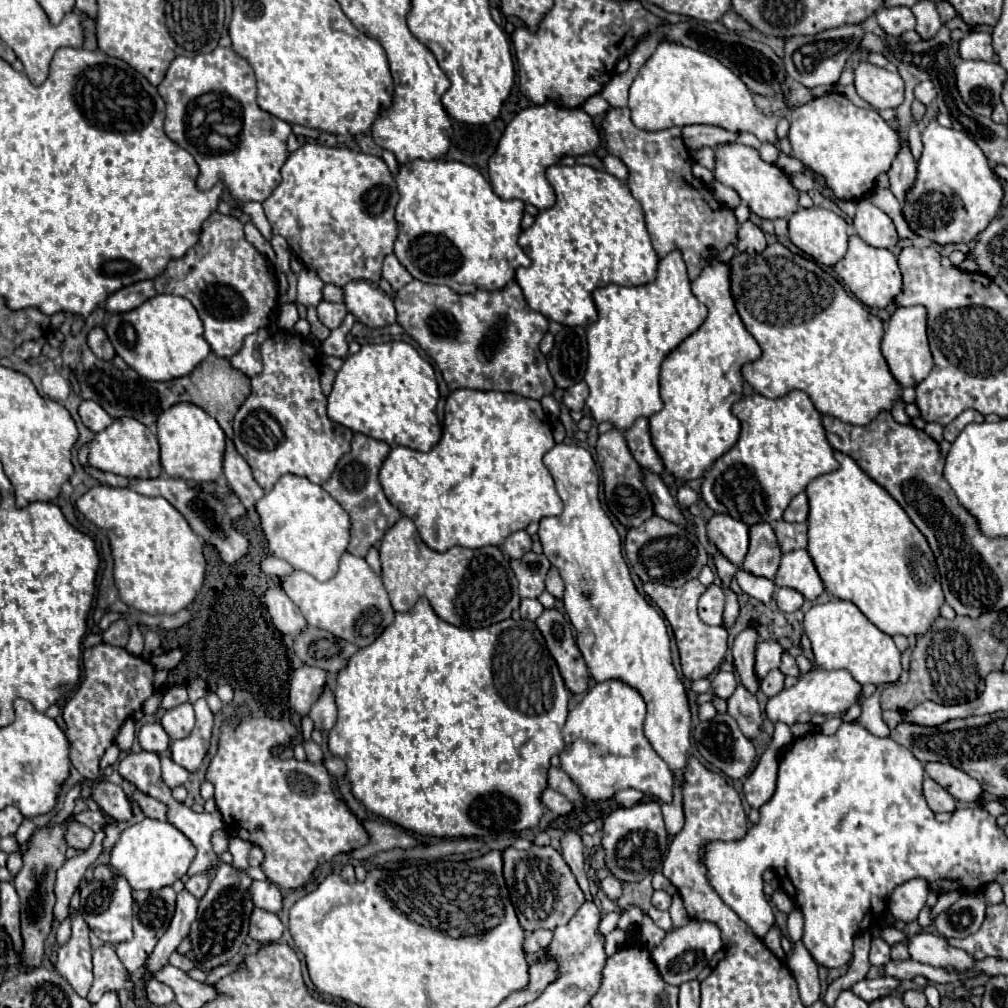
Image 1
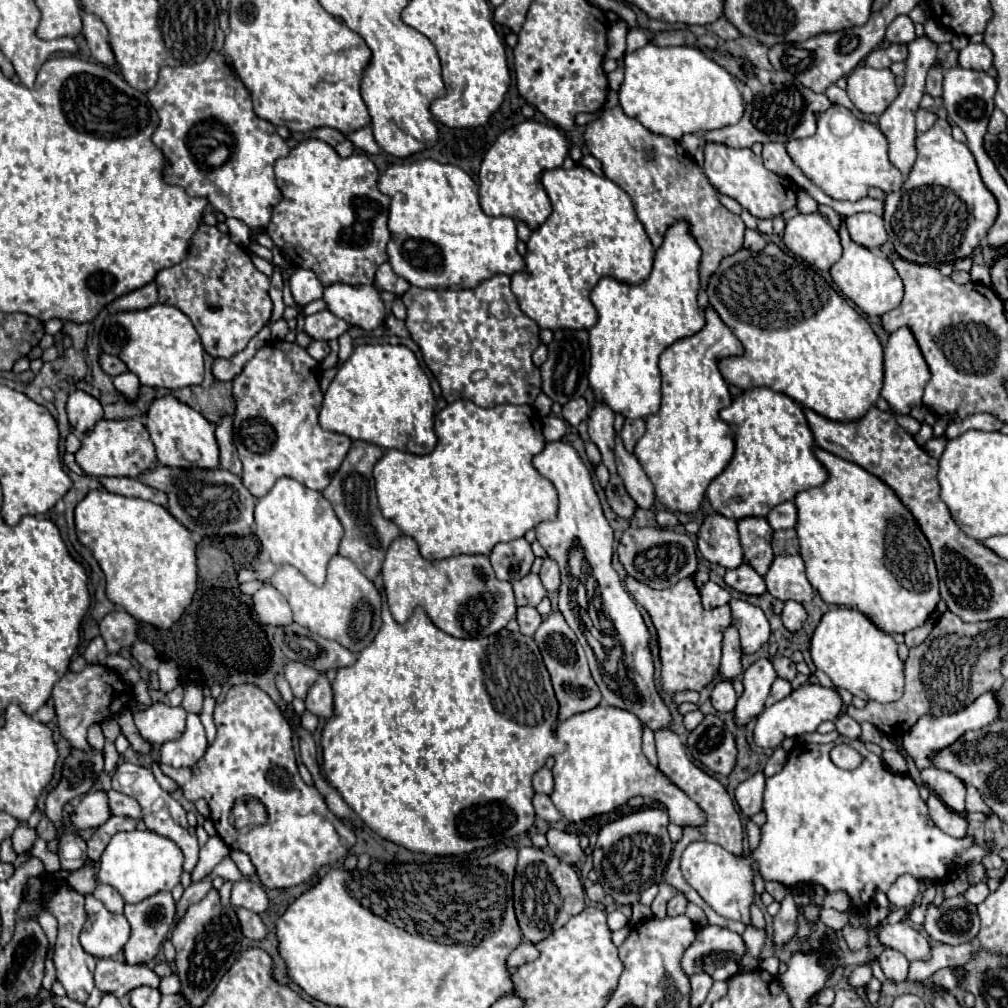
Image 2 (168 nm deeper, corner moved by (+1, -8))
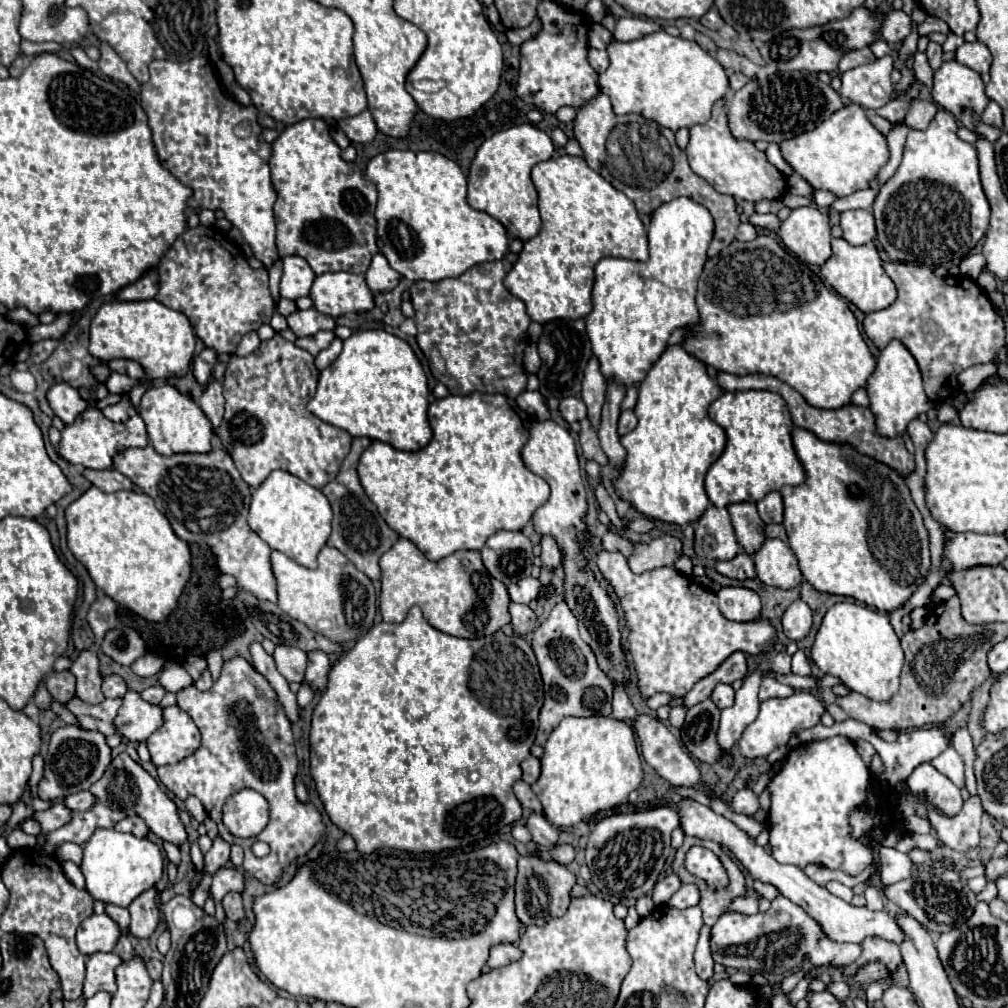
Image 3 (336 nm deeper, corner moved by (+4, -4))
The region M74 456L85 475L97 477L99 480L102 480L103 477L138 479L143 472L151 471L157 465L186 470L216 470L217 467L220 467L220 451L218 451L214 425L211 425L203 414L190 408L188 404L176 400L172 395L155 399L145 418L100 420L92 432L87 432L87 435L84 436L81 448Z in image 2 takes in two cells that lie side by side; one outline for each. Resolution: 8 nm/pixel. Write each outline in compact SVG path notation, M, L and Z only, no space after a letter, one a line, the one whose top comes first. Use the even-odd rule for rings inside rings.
M172 395L159 397L152 402L143 421L155 445L158 465L186 470L216 470L220 467L214 425L188 404L176 400Z
M143 418L100 420L92 432L87 432L84 436L81 448L74 456L85 475L99 480L103 477L138 479L143 472L151 471L158 465L155 445Z

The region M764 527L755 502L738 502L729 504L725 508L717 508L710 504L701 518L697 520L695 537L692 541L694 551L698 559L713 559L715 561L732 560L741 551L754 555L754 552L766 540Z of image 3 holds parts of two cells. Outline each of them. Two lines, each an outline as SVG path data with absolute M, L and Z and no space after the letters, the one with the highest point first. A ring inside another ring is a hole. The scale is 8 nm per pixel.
M755 502L729 504L727 509L742 551L754 555L766 540L765 525L758 515Z
M711 504L704 511L701 518L697 520L695 537L692 542L698 559L713 559L715 561L732 560L742 551L740 544L738 544L734 527L732 527L727 507L717 508Z

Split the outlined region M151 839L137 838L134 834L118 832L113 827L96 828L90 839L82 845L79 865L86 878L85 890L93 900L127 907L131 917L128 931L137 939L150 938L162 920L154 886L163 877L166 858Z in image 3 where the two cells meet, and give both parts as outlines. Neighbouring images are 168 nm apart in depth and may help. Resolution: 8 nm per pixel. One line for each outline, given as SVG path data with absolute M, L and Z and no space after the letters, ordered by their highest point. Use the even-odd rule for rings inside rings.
M96 828L90 839L82 845L79 865L85 882L85 890L93 900L104 904L127 907L145 890L154 888L163 877L166 858L152 838L137 838L134 834L118 832L115 828Z
M156 887L145 890L127 906L131 917L128 931L137 939L150 938L162 920L161 909L155 900L156 893Z

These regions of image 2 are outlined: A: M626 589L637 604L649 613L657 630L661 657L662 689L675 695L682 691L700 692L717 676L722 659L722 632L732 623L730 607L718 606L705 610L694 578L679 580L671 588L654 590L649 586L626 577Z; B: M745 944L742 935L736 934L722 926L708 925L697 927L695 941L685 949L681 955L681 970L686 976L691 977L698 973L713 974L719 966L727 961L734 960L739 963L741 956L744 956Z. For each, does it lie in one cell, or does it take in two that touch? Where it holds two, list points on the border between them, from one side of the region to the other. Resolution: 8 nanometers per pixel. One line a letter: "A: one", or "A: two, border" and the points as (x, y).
A: one
B: one

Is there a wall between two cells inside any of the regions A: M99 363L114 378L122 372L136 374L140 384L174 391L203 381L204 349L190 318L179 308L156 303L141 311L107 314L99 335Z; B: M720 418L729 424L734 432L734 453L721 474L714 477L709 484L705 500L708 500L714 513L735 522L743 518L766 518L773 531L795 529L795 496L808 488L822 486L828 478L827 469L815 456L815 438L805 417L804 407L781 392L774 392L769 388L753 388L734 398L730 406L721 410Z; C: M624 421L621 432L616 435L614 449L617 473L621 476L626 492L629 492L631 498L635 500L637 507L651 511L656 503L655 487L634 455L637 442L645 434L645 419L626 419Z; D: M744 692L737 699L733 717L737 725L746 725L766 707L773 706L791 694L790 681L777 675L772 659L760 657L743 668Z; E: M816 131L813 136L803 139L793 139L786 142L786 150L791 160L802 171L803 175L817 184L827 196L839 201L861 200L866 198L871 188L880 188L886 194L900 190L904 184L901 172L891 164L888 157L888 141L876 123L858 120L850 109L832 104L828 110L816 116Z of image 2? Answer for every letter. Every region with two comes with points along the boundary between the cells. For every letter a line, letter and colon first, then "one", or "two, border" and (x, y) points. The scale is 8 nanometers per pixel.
A: two, border (100, 351), (115, 355), (128, 370)
B: two, border (793, 501), (787, 500), (778, 503), (766, 517)
C: two, border (617, 435), (620, 437), (623, 446), (633, 454)
D: two, border (777, 676), (772, 681), (770, 690), (765, 698), (764, 704), (766, 706)
E: one

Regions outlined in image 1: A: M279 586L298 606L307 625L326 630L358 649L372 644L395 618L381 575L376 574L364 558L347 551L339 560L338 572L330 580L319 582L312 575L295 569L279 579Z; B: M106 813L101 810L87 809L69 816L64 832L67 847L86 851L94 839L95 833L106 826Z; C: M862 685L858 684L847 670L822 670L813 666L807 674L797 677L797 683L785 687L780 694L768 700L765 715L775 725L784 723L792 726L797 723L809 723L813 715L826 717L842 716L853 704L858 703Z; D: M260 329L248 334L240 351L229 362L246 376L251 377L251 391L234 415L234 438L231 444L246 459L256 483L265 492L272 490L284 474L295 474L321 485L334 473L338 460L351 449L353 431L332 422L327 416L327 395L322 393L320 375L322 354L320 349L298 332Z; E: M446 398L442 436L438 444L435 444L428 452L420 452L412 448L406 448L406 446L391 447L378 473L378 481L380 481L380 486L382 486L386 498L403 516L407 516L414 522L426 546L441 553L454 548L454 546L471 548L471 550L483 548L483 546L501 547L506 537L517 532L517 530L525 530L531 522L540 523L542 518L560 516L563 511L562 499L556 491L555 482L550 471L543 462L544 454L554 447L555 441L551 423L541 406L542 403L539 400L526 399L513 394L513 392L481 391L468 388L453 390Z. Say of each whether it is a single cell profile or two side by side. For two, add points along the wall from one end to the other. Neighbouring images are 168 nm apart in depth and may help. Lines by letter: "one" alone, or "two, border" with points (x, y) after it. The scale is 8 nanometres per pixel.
A: one
B: two, border (73, 815), (78, 822), (95, 832)
C: one
D: two, border (270, 332), (261, 342), (258, 349), (262, 368), (251, 377)
E: one

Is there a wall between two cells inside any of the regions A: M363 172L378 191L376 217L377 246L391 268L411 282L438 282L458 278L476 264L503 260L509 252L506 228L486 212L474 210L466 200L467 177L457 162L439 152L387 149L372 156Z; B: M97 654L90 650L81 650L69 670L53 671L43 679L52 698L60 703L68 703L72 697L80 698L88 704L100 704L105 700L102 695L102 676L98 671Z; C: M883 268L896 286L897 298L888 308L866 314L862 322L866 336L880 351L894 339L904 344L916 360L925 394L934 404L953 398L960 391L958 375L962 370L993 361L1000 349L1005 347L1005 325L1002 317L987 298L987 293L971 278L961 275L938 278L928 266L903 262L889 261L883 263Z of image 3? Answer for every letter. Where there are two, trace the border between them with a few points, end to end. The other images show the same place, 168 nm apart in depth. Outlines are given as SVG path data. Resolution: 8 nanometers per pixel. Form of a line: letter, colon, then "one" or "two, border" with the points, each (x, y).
A: one
B: two, border (69, 670), (75, 677), (75, 696)
C: one

